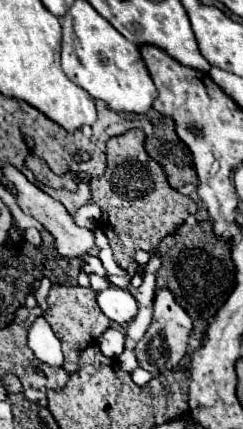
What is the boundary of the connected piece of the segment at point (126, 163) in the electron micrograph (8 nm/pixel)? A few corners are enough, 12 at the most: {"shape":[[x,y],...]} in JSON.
{"shape":[[143,129],[87,179],[115,261],[151,251],[197,203],[171,189]]}

